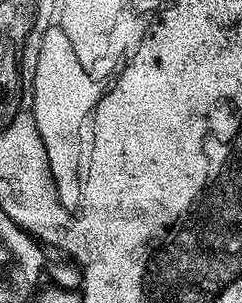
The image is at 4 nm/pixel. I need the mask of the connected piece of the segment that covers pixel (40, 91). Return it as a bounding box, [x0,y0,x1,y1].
[32,23,98,174]

